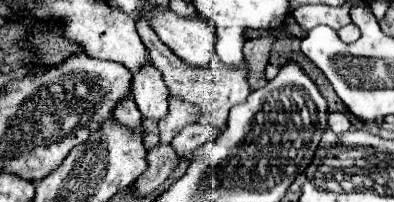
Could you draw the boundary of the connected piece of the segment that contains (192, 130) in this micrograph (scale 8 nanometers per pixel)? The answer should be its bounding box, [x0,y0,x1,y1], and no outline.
[172,122,218,158]

